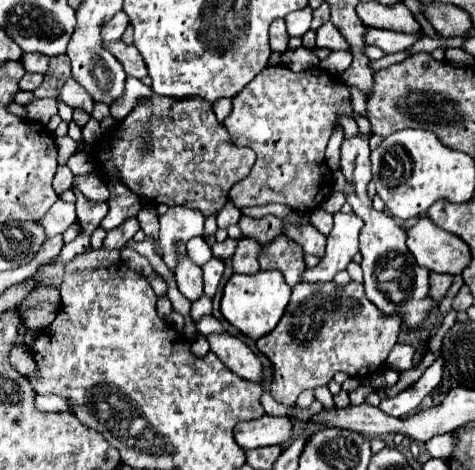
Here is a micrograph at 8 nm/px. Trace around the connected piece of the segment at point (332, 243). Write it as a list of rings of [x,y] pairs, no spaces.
[[[334,213],[334,227],[326,238],[326,257],[314,269],[306,269],[302,273],[302,283],[328,283],[334,279],[338,271],[344,271],[352,257],[358,253],[358,233],[362,229],[362,219],[354,213]]]

